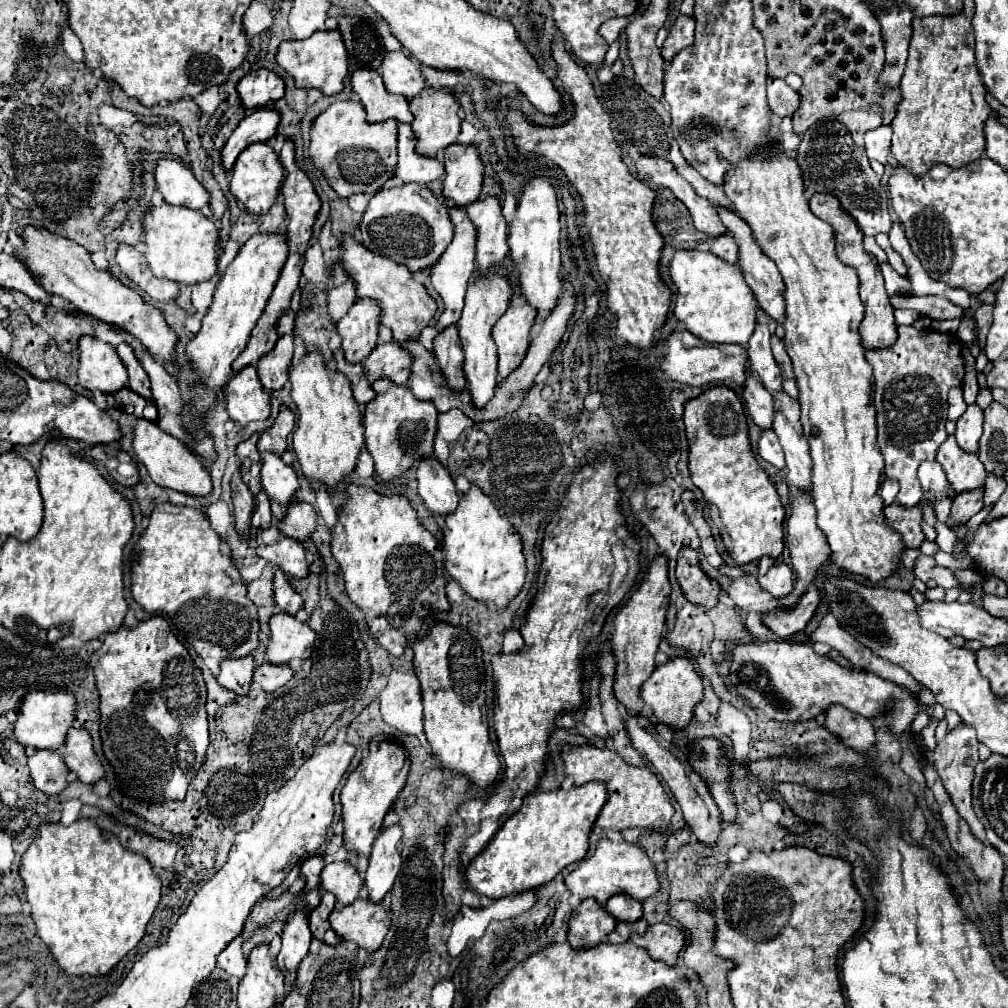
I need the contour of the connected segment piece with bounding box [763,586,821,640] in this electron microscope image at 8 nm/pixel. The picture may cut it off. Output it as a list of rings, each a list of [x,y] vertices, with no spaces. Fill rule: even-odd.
[[[809,586],[807,592],[801,596],[803,600],[799,600],[799,604],[791,610],[775,610],[763,616],[765,624],[773,630],[773,634],[777,634],[781,640],[791,638],[797,632],[803,632],[805,626],[809,624],[809,620],[813,618],[821,596],[817,586]]]

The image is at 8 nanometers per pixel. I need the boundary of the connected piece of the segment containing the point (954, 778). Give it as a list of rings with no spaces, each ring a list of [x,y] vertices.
[[[959,724],[955,730],[951,730],[941,744],[937,744],[937,748],[933,750],[933,764],[935,764],[935,770],[947,790],[947,794],[951,796],[959,816],[969,824],[971,828],[971,834],[975,838],[979,838],[979,842],[987,842],[985,838],[985,828],[983,824],[979,822],[979,818],[975,816],[973,812],[973,806],[971,806],[971,784],[973,784],[973,770],[975,770],[975,764],[979,762],[979,756],[977,756],[977,738],[975,738],[975,730],[971,730],[967,724]]]

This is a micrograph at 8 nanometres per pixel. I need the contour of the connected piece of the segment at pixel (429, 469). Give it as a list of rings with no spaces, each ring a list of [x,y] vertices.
[[[435,456],[431,460],[421,460],[417,468],[419,494],[425,500],[425,506],[437,514],[451,514],[457,508],[459,496],[455,492],[453,478]]]

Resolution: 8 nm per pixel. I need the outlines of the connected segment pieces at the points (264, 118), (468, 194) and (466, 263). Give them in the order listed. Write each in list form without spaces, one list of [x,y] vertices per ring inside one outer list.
[[[263,106],[257,110],[251,110],[251,114],[247,114],[241,124],[237,126],[237,130],[231,134],[231,138],[227,140],[221,158],[223,158],[223,166],[227,170],[233,168],[237,156],[253,142],[263,142],[269,140],[277,134],[277,124],[279,124],[279,112],[275,112],[275,108],[271,106]]]
[[[459,142],[451,144],[445,150],[445,188],[443,198],[447,198],[453,204],[467,206],[469,202],[477,200],[481,194],[483,184],[483,160],[479,156],[479,150],[475,144],[463,146]]]
[[[449,208],[449,216],[455,224],[455,238],[447,246],[447,250],[443,252],[443,256],[439,258],[439,262],[437,262],[437,266],[433,268],[433,274],[431,274],[433,288],[441,294],[443,304],[445,304],[445,310],[439,318],[441,328],[447,328],[447,326],[451,326],[459,320],[461,310],[463,310],[465,292],[467,292],[467,282],[475,272],[475,226],[467,220],[465,208]]]

